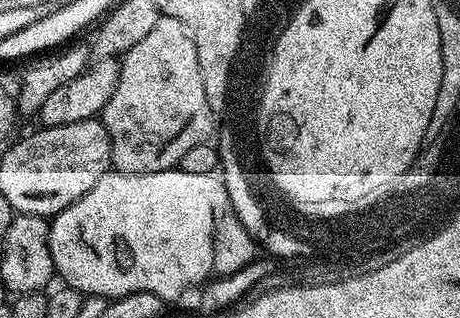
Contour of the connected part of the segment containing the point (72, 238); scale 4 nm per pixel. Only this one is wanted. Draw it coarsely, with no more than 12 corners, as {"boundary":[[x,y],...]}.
{"boundary":[[109,170],[51,216],[85,297],[212,275],[216,173]]}

